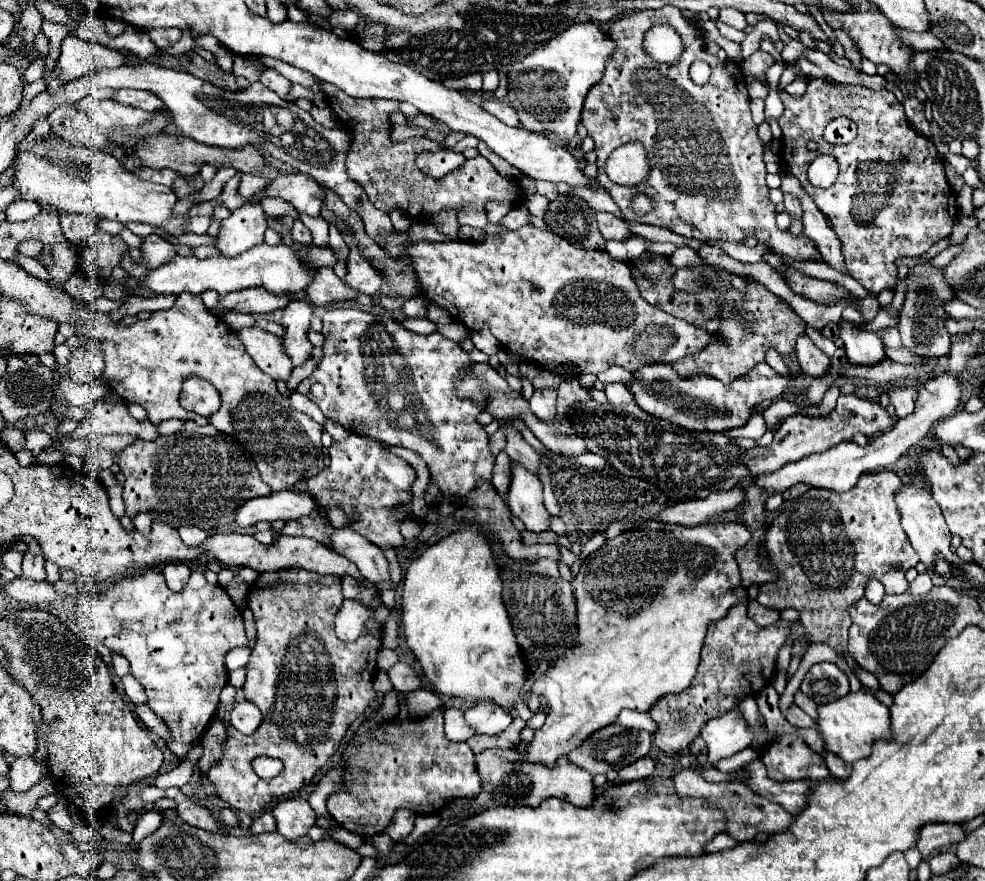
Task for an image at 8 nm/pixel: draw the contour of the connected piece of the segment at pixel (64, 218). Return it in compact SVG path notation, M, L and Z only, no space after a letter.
M61 213L59 219L65 237L75 245L86 243L97 229L99 221L99 217L93 215L71 215L71 213Z

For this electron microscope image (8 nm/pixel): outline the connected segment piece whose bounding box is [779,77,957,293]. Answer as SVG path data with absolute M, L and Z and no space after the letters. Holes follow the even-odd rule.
M811 77L807 81L805 95L793 97L787 91L779 91L779 97L785 105L785 113L779 117L779 127L783 131L779 157L783 165L799 179L801 187L813 197L815 205L831 221L833 231L843 243L843 257L847 261L849 275L871 293L889 289L897 281L897 269L893 267L895 259L921 257L935 241L947 237L955 225L955 193L945 179L943 157L935 151L933 143L927 137L911 127L905 117L903 103L887 89L873 91L861 85L845 85ZM837 117L849 117L851 121L855 121L859 127L859 135L849 145L823 145L827 147L823 153L829 153L839 161L839 177L829 189L817 189L807 183L807 167L817 155L821 155L821 133L825 125ZM809 139L817 141L817 151L809 151L805 147Z

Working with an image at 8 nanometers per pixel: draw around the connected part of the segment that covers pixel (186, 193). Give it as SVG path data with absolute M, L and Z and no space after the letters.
M199 173L187 177L187 175L179 175L179 179L175 179L175 195L177 199L185 199L185 197L191 197L195 193L199 193L203 189L203 179Z

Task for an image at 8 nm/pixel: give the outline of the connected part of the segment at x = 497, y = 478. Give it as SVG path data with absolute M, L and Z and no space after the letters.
M501 451L501 453L495 457L491 483L497 487L497 491L499 491L501 495L505 495L507 489L509 489L509 475L511 475L509 463L511 463L511 459L505 455L505 451Z

